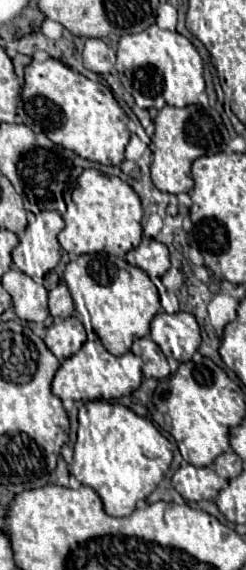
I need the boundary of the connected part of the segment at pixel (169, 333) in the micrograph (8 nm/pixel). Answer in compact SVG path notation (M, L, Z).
M159 313L151 321L151 339L161 347L167 359L191 361L201 343L201 333L191 313Z

